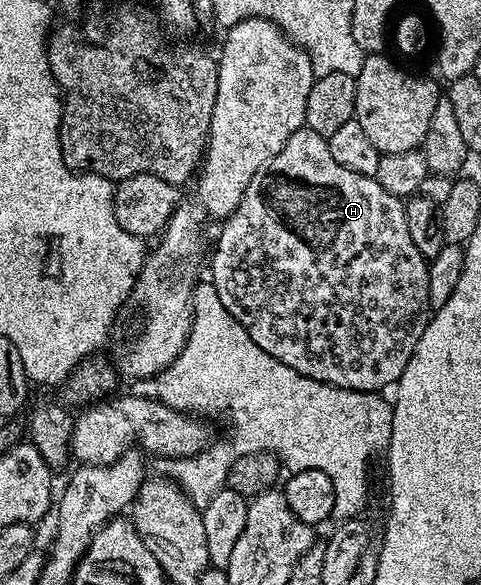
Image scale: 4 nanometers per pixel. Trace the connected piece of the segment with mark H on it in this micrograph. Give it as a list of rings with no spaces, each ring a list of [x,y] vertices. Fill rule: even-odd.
[[[302,128],[298,132],[294,132],[294,136],[290,136],[290,140],[286,140],[286,148],[282,148],[282,152],[278,152],[278,156],[274,156],[274,160],[270,160],[270,164],[266,164],[266,168],[258,168],[254,180],[250,180],[250,188],[246,188],[246,196],[242,196],[242,204],[238,204],[238,208],[234,208],[234,212],[229,218],[223,219],[221,226],[224,227],[221,228],[220,235],[216,238],[216,251],[213,254],[211,251],[210,254],[210,262],[212,258],[210,281],[218,292],[218,300],[222,300],[226,312],[230,312],[230,316],[234,316],[234,320],[238,320],[238,324],[242,324],[242,328],[246,328],[246,332],[250,332],[250,340],[254,340],[254,344],[258,344],[258,348],[262,348],[262,352],[270,352],[270,356],[274,356],[274,360],[286,364],[286,368],[294,368],[294,372],[298,372],[302,376],[337,386],[343,390],[380,392],[385,389],[383,386],[395,387],[397,380],[402,376],[402,372],[406,372],[406,364],[410,364],[410,356],[414,356],[414,348],[418,348],[418,340],[422,340],[422,332],[430,317],[428,305],[429,259],[424,258],[422,252],[418,252],[417,246],[414,245],[414,239],[410,237],[410,228],[406,224],[404,202],[401,199],[396,198],[390,192],[386,192],[386,188],[382,188],[382,184],[378,184],[375,178],[367,178],[358,172],[350,172],[350,168],[342,168],[342,164],[338,164],[338,160],[334,160],[334,155],[330,152],[328,139],[318,136],[318,132]]]

